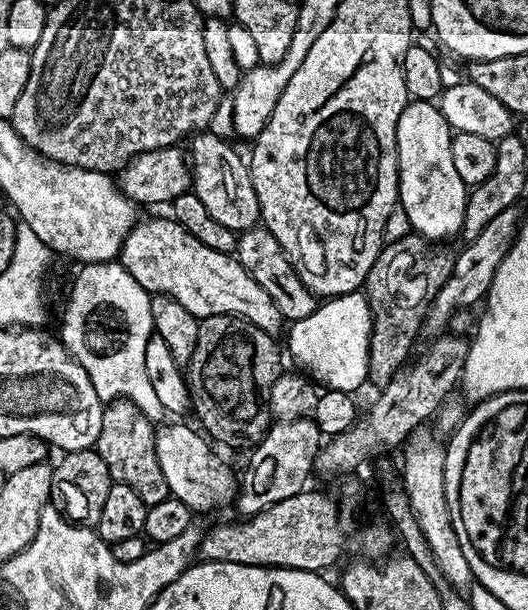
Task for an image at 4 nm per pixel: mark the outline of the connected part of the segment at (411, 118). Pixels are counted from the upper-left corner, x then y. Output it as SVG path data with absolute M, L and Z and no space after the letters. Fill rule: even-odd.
M410 100L397 128L397 191L399 205L407 211L410 230L434 243L457 237L463 227L467 186L455 171L451 155L454 130L432 101Z

